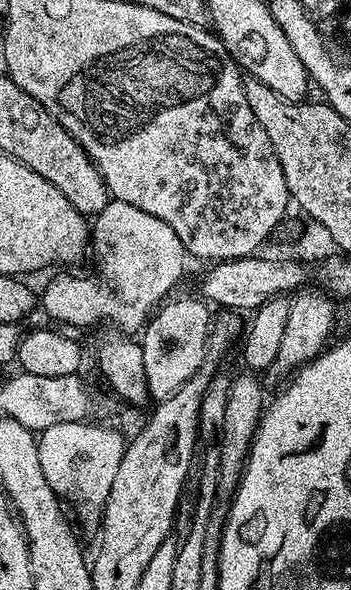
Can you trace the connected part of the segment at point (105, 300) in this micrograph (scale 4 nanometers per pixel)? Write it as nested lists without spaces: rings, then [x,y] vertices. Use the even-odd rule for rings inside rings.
[[[114,198],[104,203],[102,210],[92,221],[91,252],[95,254],[95,272],[85,277],[59,274],[48,282],[43,292],[41,290],[41,310],[43,308],[51,319],[81,328],[97,320],[111,320],[124,333],[138,333],[148,323],[156,308],[171,294],[169,292],[178,282],[187,262],[183,243],[168,223],[139,210],[137,206],[130,206],[127,202]]]

